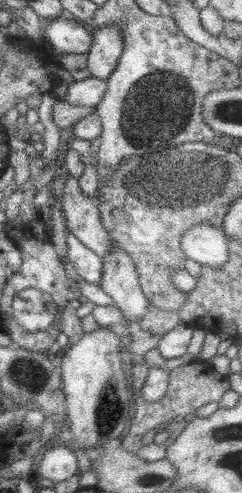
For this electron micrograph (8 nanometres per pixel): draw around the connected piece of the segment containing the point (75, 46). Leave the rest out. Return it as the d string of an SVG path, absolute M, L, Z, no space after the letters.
M57 18L45 29L44 41L65 54L84 54L91 48L92 30L78 20Z

